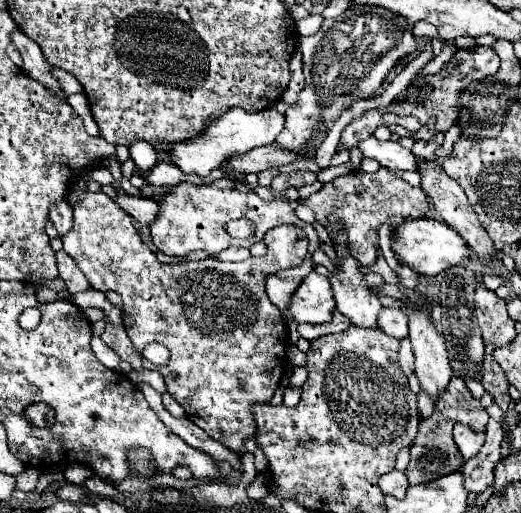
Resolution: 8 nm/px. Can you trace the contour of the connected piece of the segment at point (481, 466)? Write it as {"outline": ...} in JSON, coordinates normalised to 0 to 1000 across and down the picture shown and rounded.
{"outline":[[[940,815],[933,830],[933,862],[925,877],[891,901],[891,951],[898,963],[921,963],[948,940],[948,908],[960,901],[964,869],[964,830],[956,819]]]}

